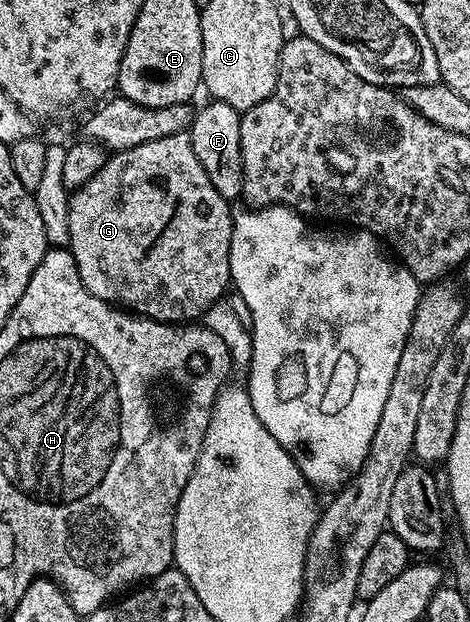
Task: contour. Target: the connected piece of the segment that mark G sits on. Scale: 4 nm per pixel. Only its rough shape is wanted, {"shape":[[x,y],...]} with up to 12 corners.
{"shape":[[187,132],[69,196],[94,299],[183,322],[228,287],[233,213]]}

